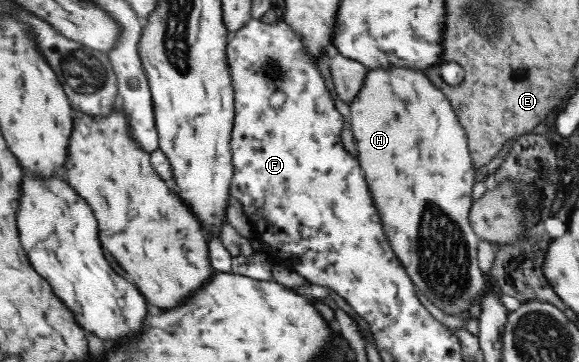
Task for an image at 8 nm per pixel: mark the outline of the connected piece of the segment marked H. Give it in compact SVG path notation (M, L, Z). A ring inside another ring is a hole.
M391 66L387 69L369 70L361 93L353 99L353 102L349 103L349 123L353 131L355 147L358 150L359 163L362 164L376 205L380 208L381 218L383 218L385 230L389 242L392 243L393 250L396 251L404 266L408 268L408 274L412 276L413 282L416 283L416 287L424 297L428 298L443 313L463 316L471 311L469 308L471 301L483 291L483 275L477 269L477 239L475 239L475 235L470 229L468 219L475 176L473 176L473 167L471 166L464 129L457 121L457 116L453 112L453 104L449 101L448 96L445 95L444 91L441 91L441 88L437 89L435 85L436 83L433 83L423 71L415 71L415 69L407 69L407 67Z

